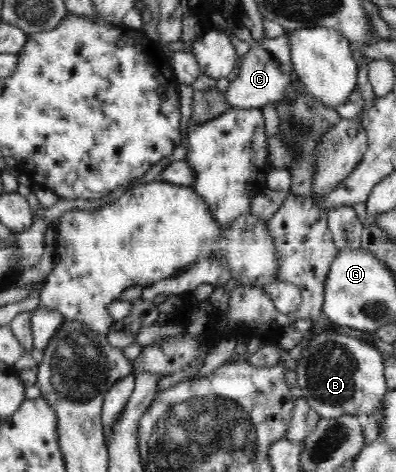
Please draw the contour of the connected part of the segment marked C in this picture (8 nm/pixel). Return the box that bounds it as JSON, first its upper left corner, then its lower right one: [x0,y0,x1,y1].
[224,20,292,109]

